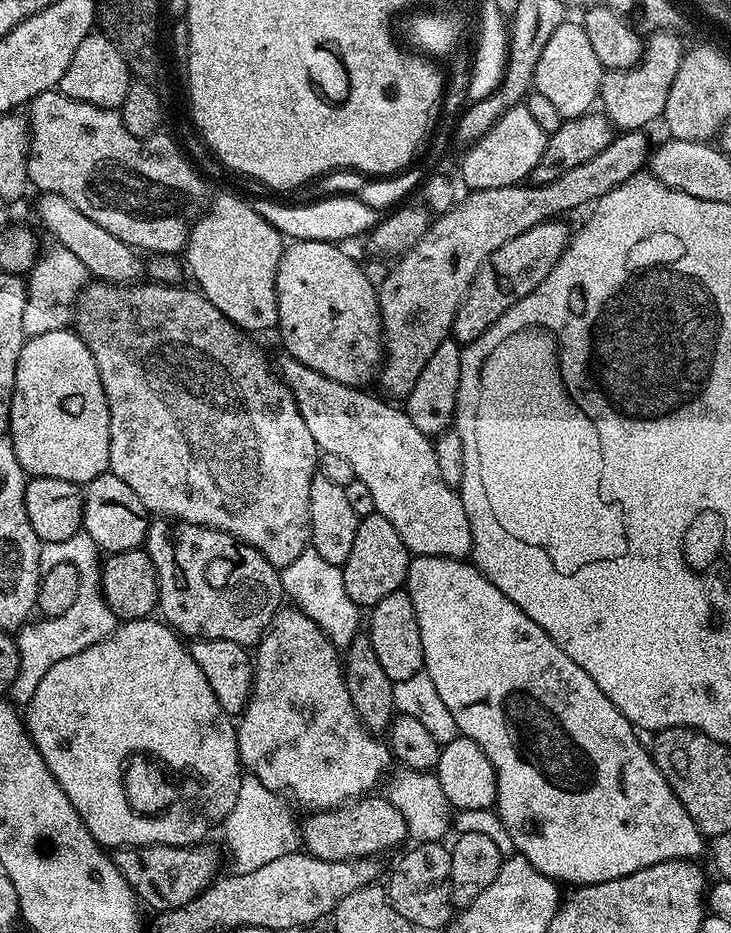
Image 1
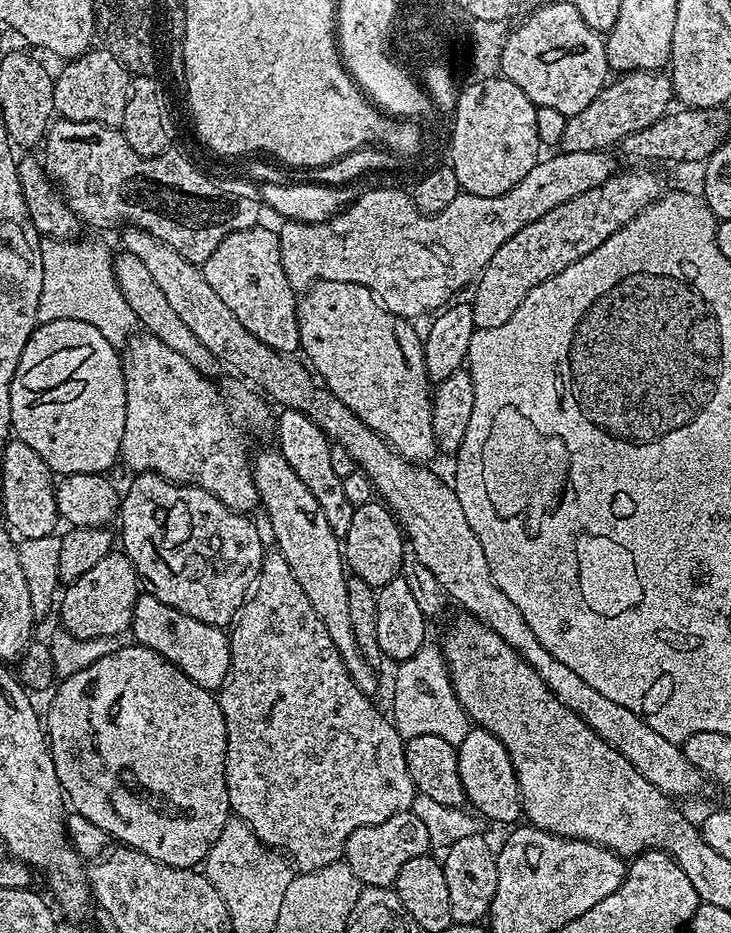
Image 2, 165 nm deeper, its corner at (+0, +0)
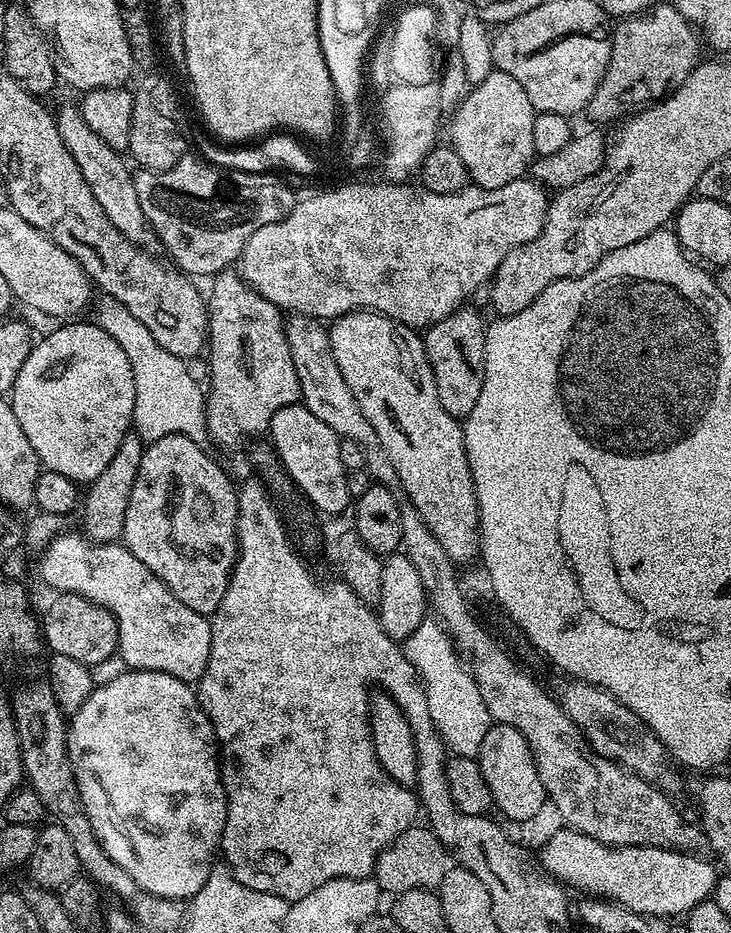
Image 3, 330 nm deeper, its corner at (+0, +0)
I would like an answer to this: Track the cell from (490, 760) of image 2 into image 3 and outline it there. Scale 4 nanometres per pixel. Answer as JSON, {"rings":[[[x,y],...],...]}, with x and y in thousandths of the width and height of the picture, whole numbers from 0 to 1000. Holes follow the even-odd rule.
{"rings":[[[674,775],[665,782],[665,791],[659,791],[654,814],[659,834],[665,834],[665,842],[670,842],[677,869],[684,869],[689,879],[724,879],[736,872],[736,868],[741,868],[747,861],[741,834],[736,832],[720,791],[709,787],[703,778]]]}

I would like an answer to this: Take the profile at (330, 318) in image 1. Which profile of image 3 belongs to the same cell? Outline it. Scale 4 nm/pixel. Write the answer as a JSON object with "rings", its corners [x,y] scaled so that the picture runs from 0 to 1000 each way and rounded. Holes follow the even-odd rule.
{"rings":[[[488,332],[453,344],[449,361],[457,388],[462,388],[468,405],[473,405],[479,422],[484,422],[484,431],[490,431],[506,457],[512,457],[520,480],[528,487],[534,499],[539,499],[546,522],[553,522],[554,529],[564,535],[560,536],[561,542],[575,552],[577,559],[583,559],[594,577],[605,581],[605,589],[610,589],[620,605],[633,607],[646,599],[650,601],[657,594],[657,552],[648,512],[637,491],[635,460],[631,451],[610,444],[605,431],[599,431],[599,418],[588,388],[580,378],[576,357],[555,347],[546,347],[521,334]]]}

